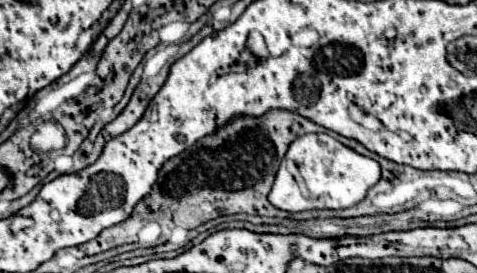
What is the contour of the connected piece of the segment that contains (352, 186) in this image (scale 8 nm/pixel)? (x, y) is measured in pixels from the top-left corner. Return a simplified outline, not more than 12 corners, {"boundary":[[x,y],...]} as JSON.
{"boundary":[[328,133],[296,137],[268,201],[348,209],[380,181],[378,161]]}

